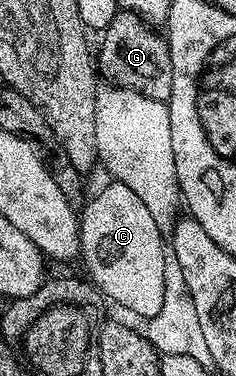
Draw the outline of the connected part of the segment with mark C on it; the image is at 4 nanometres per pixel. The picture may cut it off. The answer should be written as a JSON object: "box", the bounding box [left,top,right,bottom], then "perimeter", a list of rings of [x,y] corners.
{"box":[79,181,167,321],"perimeter":[[[109,181],[109,184],[86,202],[79,215],[79,226],[81,229],[81,253],[80,262],[85,262],[85,267],[89,270],[88,278],[94,287],[101,292],[102,296],[110,304],[118,303],[125,311],[130,311],[133,315],[142,315],[142,320],[148,321],[159,313],[163,306],[163,265],[167,254],[167,239],[155,225],[155,217],[151,217],[151,212],[147,210],[147,205],[143,205],[137,194],[132,189],[127,189],[127,185],[116,181]]]}

